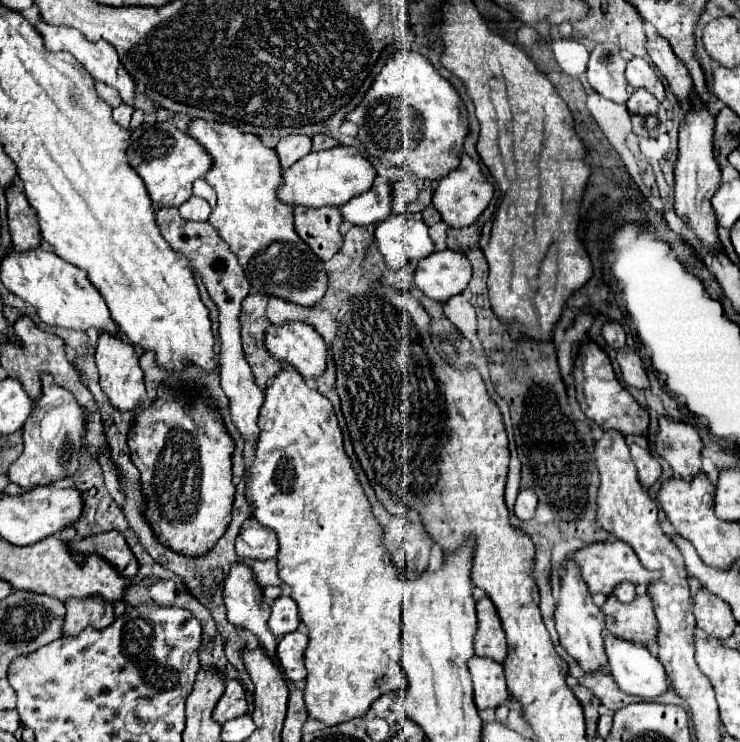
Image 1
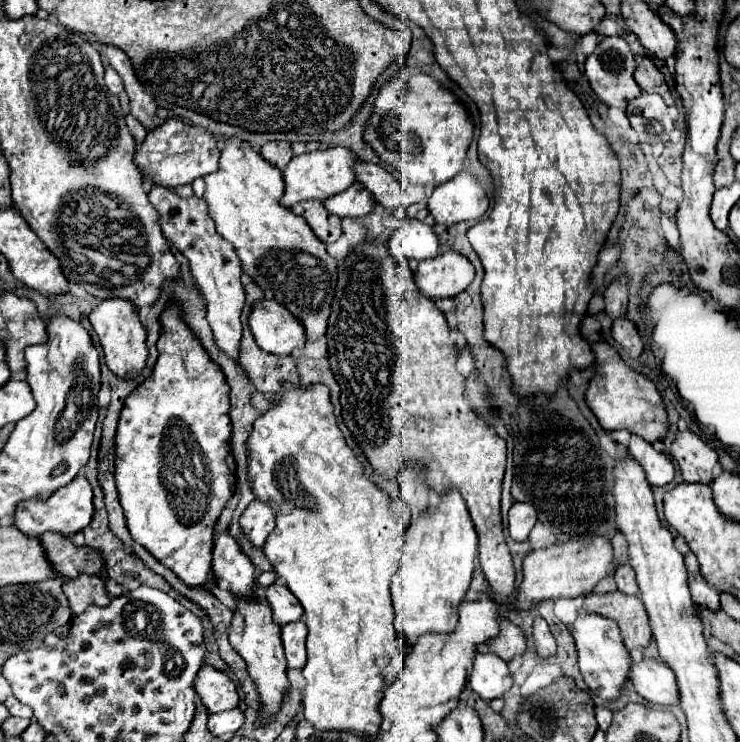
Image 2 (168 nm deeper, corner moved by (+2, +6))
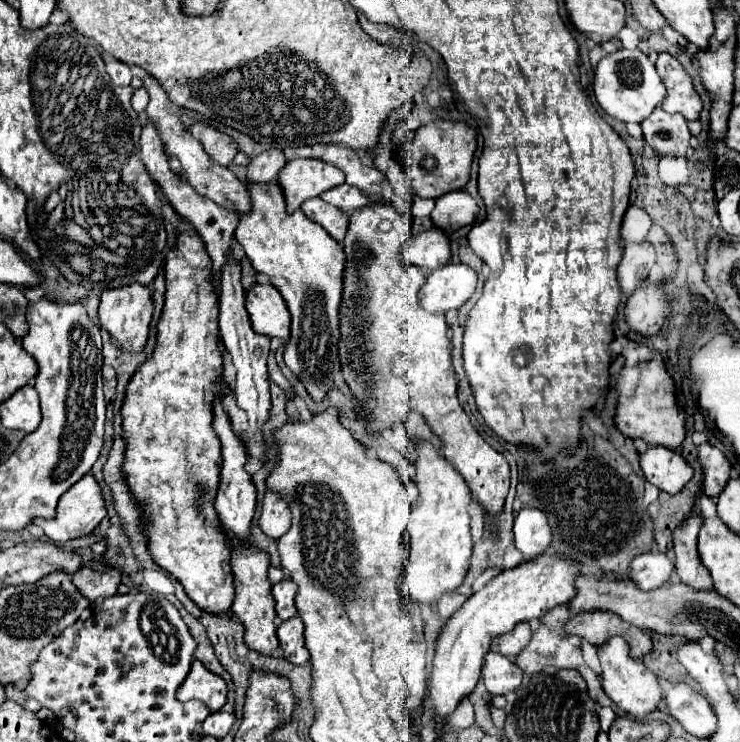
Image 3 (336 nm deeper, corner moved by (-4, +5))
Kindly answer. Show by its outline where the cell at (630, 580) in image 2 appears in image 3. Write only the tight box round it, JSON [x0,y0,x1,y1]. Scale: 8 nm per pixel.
[630,553,674,591]

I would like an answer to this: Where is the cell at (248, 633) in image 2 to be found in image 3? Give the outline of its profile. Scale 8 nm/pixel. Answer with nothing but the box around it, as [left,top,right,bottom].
[230,545,278,655]

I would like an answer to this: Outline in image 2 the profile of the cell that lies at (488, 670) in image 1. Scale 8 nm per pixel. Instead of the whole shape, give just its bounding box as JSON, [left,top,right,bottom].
[470,654,512,702]

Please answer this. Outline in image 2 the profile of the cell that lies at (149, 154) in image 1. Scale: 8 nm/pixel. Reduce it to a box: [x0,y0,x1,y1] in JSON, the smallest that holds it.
[134,118,220,190]

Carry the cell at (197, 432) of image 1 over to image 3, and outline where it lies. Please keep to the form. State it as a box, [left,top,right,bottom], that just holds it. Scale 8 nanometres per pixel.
[122,219,256,615]

